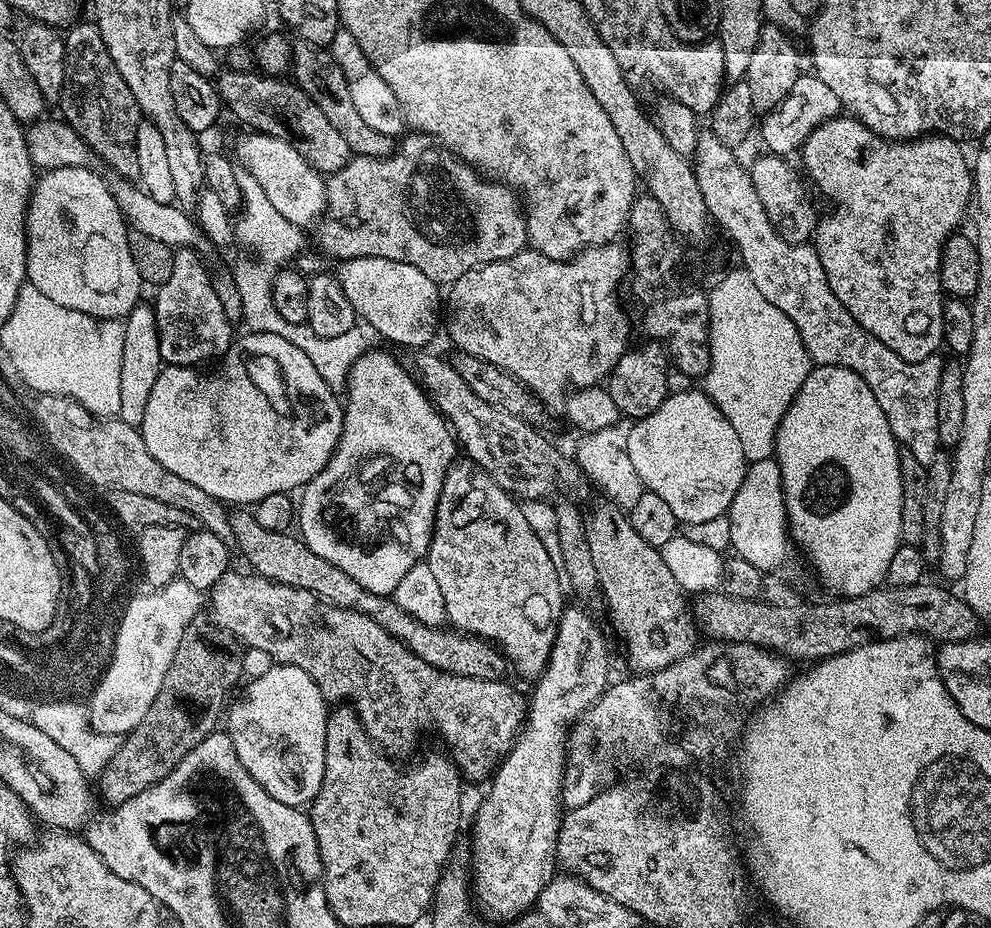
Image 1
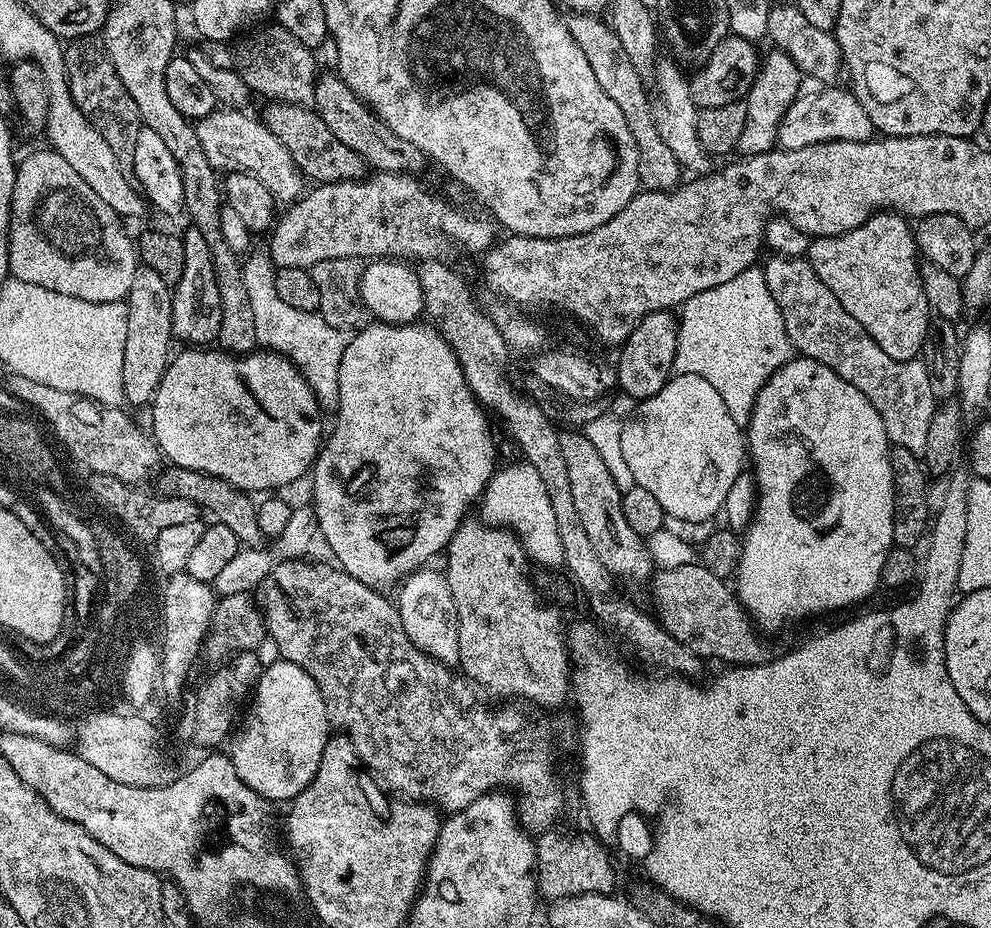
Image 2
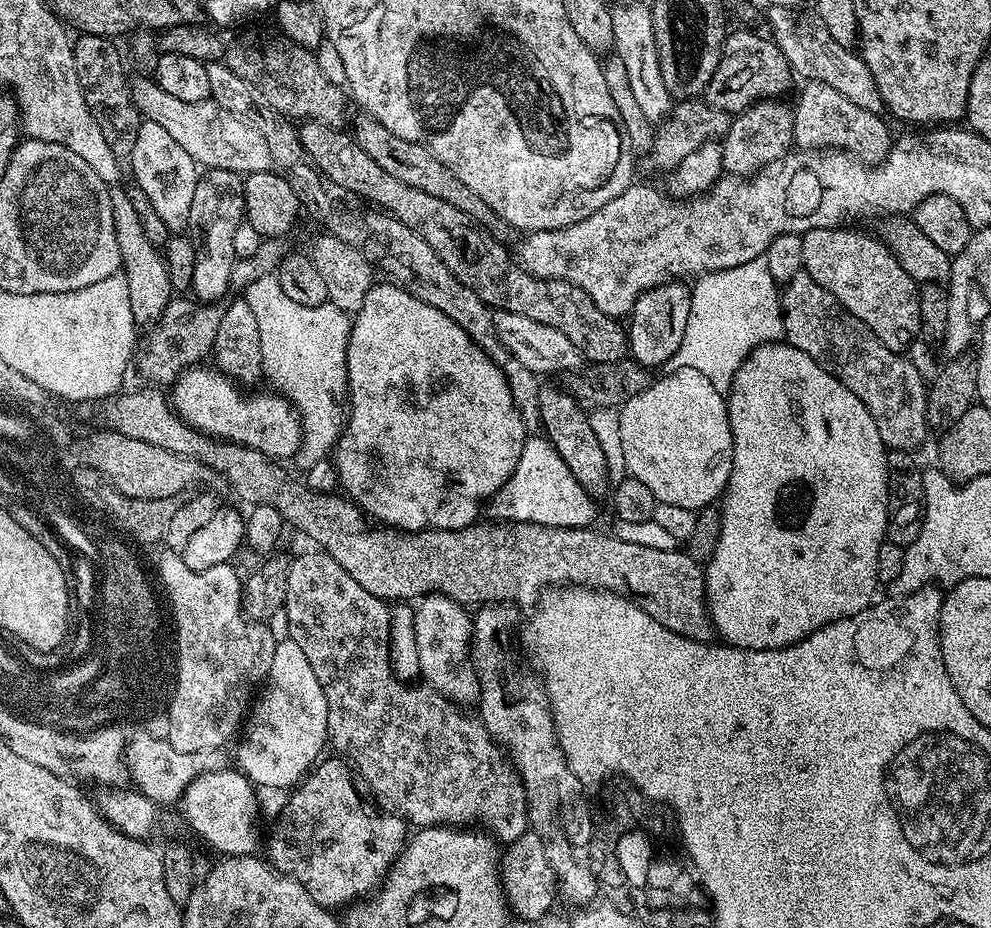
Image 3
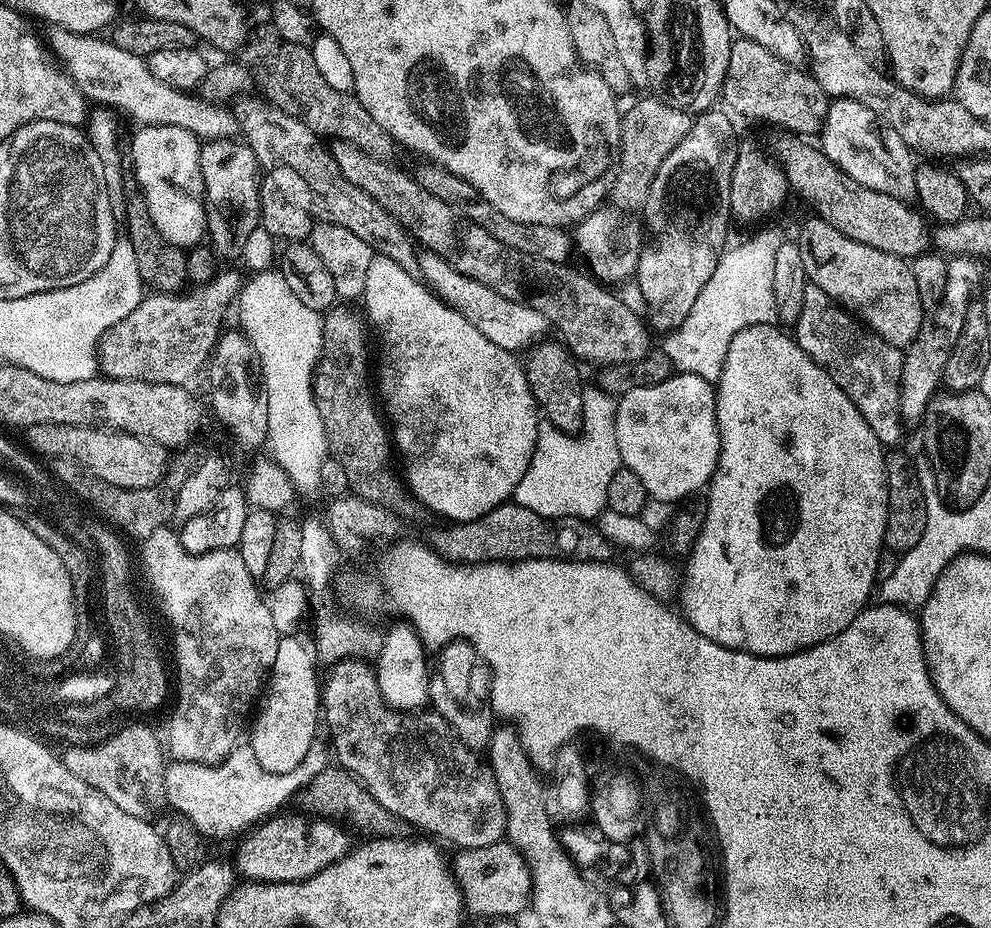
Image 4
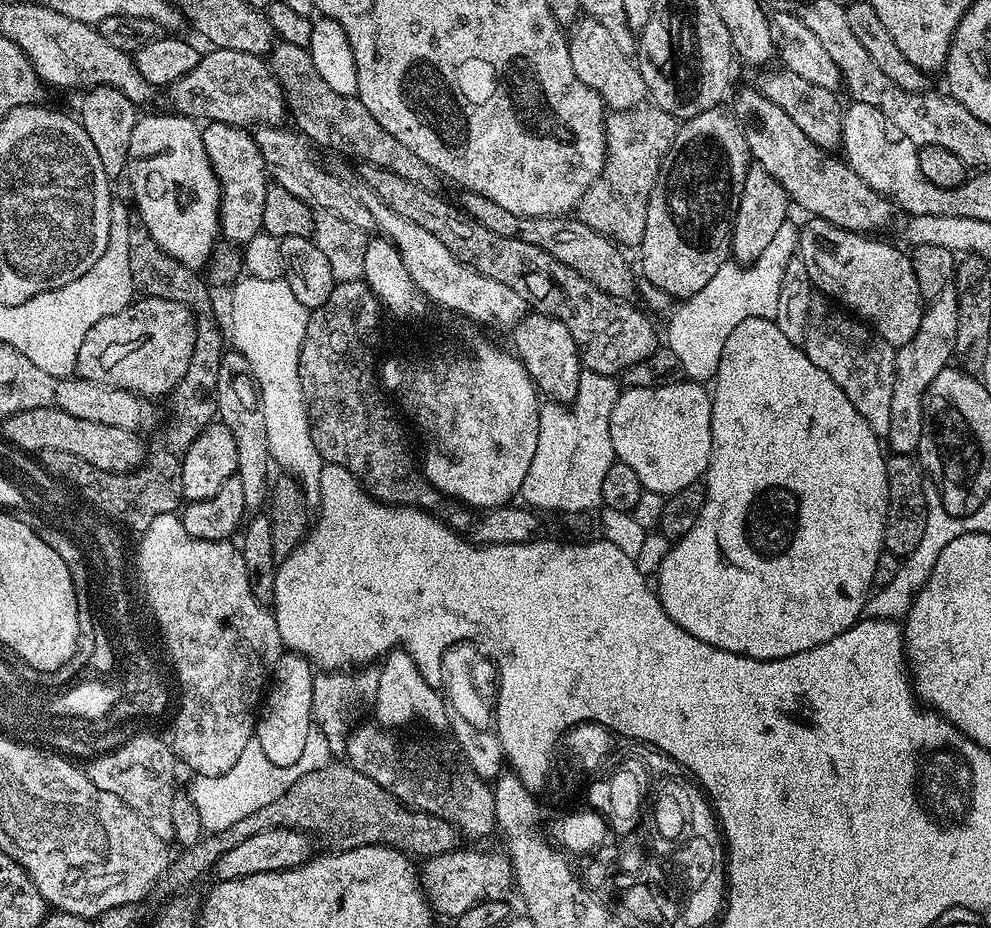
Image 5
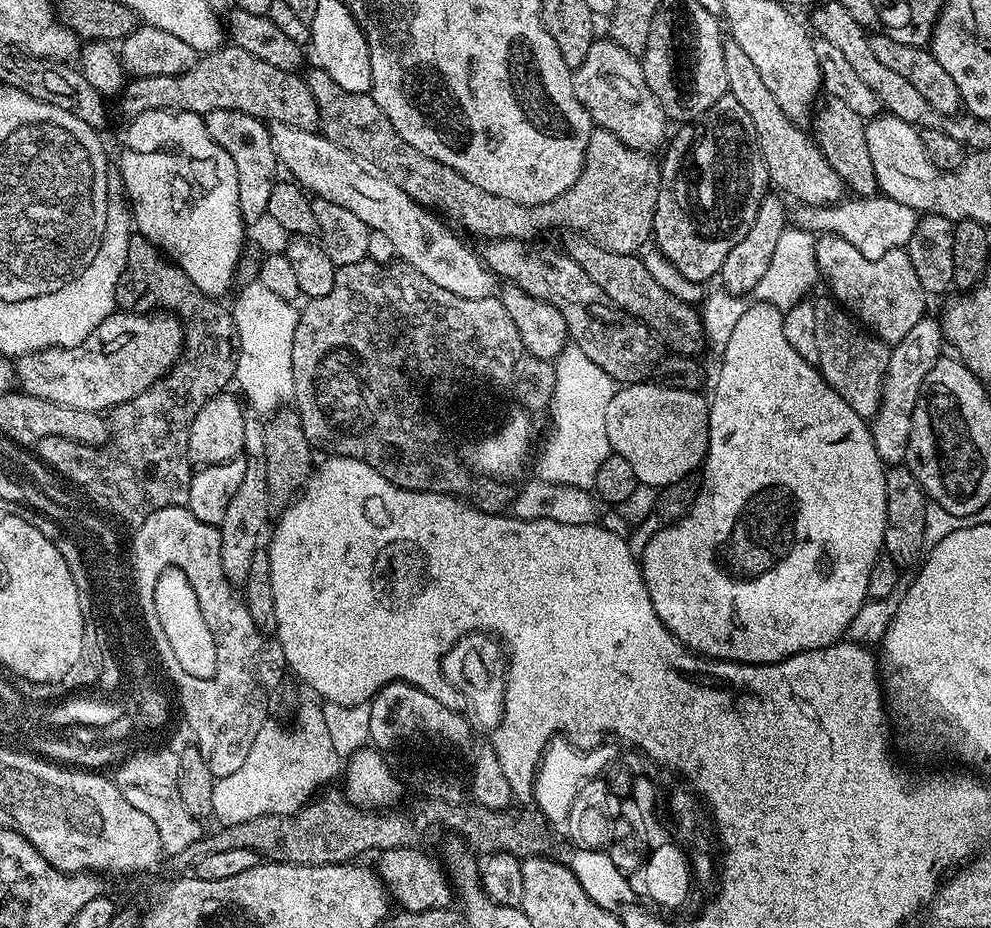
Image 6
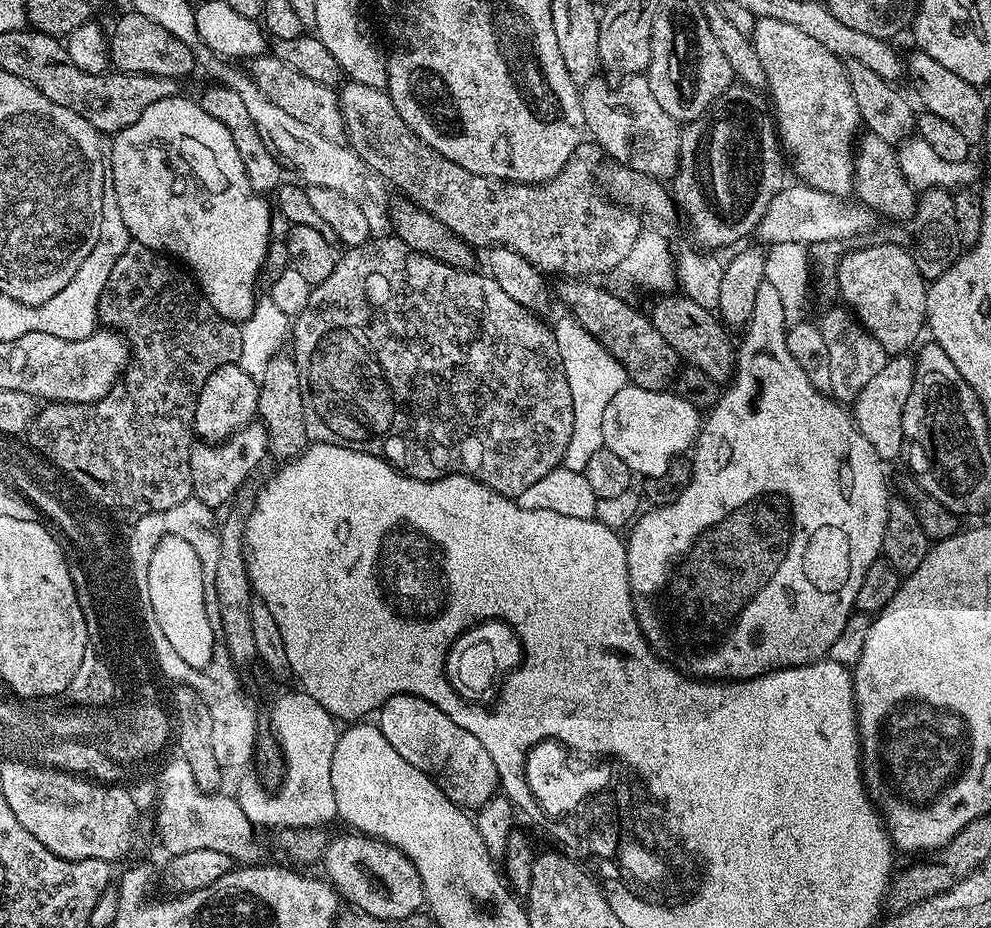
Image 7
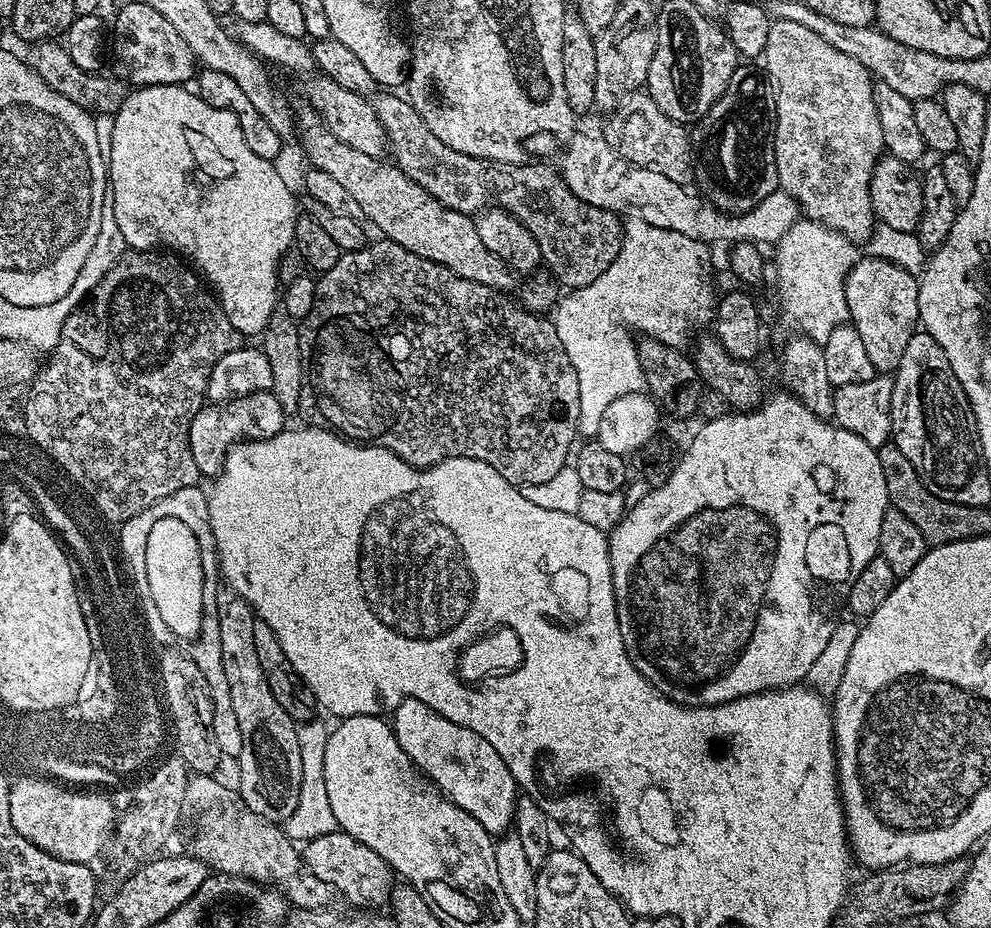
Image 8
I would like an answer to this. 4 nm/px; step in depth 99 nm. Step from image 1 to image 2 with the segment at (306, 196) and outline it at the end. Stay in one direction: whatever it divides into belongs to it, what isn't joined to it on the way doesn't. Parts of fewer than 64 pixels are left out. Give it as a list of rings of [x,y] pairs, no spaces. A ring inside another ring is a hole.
[[[217,110],[195,121],[198,142],[202,142],[206,158],[210,158],[213,168],[221,173],[248,172],[256,176],[277,202],[299,200],[306,188],[306,180],[300,175],[299,166],[294,158],[290,158],[286,146],[270,134],[268,127],[259,119],[251,120],[246,113],[244,110]]]

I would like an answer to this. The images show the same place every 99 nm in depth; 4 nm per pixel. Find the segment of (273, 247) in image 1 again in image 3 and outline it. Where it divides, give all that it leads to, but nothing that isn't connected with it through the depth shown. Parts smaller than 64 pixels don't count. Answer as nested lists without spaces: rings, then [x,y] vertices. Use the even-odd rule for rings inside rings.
[[[275,275],[263,276],[258,278],[258,282],[250,282],[250,286],[243,289],[242,299],[250,302],[250,310],[254,310],[254,319],[258,321],[258,338],[262,338],[264,376],[279,395],[286,397],[296,407],[296,412],[300,415],[304,437],[300,442],[300,451],[294,457],[295,463],[300,463],[304,468],[312,468],[315,464],[322,463],[327,456],[329,459],[333,455],[344,432],[346,408],[342,401],[346,396],[348,382],[346,350],[353,317],[331,306],[307,308],[302,306],[302,302],[294,302],[294,298],[290,298],[290,294],[282,290]]]

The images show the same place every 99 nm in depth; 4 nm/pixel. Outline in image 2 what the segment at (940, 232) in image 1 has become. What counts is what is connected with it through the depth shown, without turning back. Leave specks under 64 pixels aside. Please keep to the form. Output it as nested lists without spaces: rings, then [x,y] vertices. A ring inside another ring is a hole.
[[[887,210],[840,236],[818,236],[809,243],[808,265],[842,302],[846,314],[864,327],[866,334],[895,360],[915,360],[923,353],[930,323],[926,290],[920,277],[913,225]]]

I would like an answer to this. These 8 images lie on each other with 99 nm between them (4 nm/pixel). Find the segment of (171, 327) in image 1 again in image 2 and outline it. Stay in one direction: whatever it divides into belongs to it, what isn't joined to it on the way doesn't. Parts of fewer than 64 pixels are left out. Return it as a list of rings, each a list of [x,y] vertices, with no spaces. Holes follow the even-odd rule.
[[[188,226],[182,232],[185,261],[182,276],[172,288],[172,335],[184,346],[212,346],[217,343],[222,326],[222,302],[218,298],[218,278],[214,274],[214,258],[206,238],[197,228]]]

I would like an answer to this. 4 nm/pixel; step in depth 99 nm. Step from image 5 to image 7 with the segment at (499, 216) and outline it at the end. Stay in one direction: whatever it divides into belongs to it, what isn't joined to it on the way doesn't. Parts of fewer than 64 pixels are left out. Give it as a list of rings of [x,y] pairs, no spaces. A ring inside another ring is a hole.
[[[661,295],[661,300],[650,311],[654,330],[658,330],[658,334],[662,334],[666,342],[670,342],[670,346],[674,346],[685,365],[702,370],[716,385],[727,385],[736,374],[737,349],[734,340],[728,337],[729,329],[715,311],[703,309],[686,295],[672,295]]]

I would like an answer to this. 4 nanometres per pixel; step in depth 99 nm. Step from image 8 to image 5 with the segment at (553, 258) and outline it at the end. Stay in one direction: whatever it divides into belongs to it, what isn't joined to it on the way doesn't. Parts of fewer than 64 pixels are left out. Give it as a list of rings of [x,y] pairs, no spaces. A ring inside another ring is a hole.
[[[281,40],[273,43],[266,63],[282,86],[286,112],[290,120],[293,120],[291,123],[300,135],[307,136],[313,145],[321,144],[322,147],[333,148],[344,156],[353,156],[356,162],[390,170],[390,174],[398,174],[398,178],[406,178],[406,182],[414,182],[423,188],[437,187],[438,173],[426,166],[426,162],[422,162],[422,158],[418,158],[414,150],[402,146],[402,142],[398,142],[394,134],[382,130],[382,126],[374,122],[374,114],[370,114],[370,110],[362,106],[360,99],[356,96],[343,96],[326,86],[326,81],[322,74],[318,74],[312,54],[307,48],[290,46],[290,42]],[[655,106],[627,108],[625,112],[609,111],[604,117],[604,133],[608,143],[604,169],[580,200],[578,219],[617,245],[640,245],[646,230],[650,190],[677,131],[676,117]]]

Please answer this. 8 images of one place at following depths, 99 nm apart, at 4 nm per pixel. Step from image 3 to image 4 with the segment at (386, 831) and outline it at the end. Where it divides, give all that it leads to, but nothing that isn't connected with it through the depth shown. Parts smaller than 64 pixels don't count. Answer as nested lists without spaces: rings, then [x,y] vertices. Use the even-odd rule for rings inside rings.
[[[284,815],[267,817],[239,841],[241,844],[236,852],[234,867],[245,881],[297,884],[328,870],[349,855],[348,836],[339,828],[339,823],[328,818],[312,818],[312,821],[308,821],[304,816]]]

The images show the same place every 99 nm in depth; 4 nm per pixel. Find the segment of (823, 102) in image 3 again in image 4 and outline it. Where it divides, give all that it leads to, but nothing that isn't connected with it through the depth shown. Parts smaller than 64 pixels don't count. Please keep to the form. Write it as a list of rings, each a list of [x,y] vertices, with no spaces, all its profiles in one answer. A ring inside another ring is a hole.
[[[836,98],[829,103],[824,125],[818,133],[818,147],[830,162],[854,178],[854,182],[862,182],[862,186],[870,186],[870,190],[890,194],[890,198],[905,202],[915,197],[918,164],[912,161],[912,149],[898,138],[891,126],[876,117],[874,110],[862,106],[862,102]]]

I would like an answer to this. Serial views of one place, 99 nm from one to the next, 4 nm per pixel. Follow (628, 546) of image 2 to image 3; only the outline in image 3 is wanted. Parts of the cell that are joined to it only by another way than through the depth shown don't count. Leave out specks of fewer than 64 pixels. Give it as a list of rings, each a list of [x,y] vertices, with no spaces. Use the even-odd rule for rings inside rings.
[[[541,387],[538,398],[540,407],[540,428],[543,435],[552,443],[553,448],[558,450],[562,462],[570,466],[570,474],[578,478],[578,482],[594,498],[607,493],[610,488],[608,478],[608,463],[606,454],[602,454],[602,445],[598,442],[597,435],[589,420],[589,413],[577,402],[573,393],[560,388]]]

